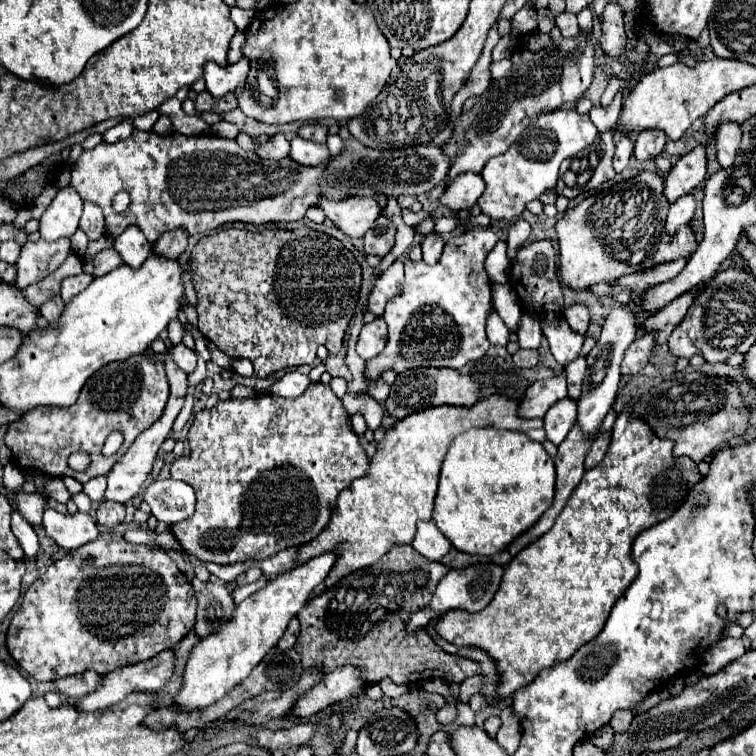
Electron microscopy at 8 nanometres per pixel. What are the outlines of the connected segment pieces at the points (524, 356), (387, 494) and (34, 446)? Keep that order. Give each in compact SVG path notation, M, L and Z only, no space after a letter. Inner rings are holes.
M519 350L513 354L513 362L519 368L533 368L539 362L539 352L537 350Z
M499 394L483 398L473 406L435 406L397 420L377 444L377 454L371 460L367 474L353 480L351 486L339 494L327 528L301 548L299 564L323 552L337 552L335 568L331 568L329 576L315 588L311 598L331 588L343 576L375 564L393 544L413 542L417 522L431 520L439 468L449 444L461 432L473 428L475 418L479 418L479 428L493 426L527 432L529 428L544 426L541 418L521 418L519 404L521 400Z
M133 356L127 358L123 362L111 362L107 366L103 366L99 372L95 372L95 376L91 376L87 380L87 384L83 386L79 400L69 406L69 408L55 408L55 406L39 406L33 408L31 412L25 412L19 420L11 422L5 434L5 444L7 448L13 452L13 464L21 470L29 470L31 474L49 474L49 476L71 476L79 482L87 482L91 478L97 476L107 476L109 470L113 468L113 464L127 452L127 448L133 444L133 440L147 430L155 420L159 420L159 416L163 414L163 408L167 404L167 396L169 396L169 384L167 384L167 376L165 376L165 368L163 362L159 360L159 356ZM113 430L121 430L125 434L125 442L123 446L113 454L113 456L103 456L103 444L105 438L113 432ZM73 452L85 452L91 456L91 464L85 472L75 472L69 466L69 456Z

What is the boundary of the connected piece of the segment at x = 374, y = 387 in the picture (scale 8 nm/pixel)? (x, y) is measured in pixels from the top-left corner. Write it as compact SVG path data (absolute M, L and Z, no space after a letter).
M379 378L379 380L367 380L367 392L369 392L375 400L383 402L383 400L389 396L389 384L385 384L381 378Z

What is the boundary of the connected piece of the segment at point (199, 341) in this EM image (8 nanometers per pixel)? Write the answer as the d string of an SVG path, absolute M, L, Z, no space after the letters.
M187 326L189 328L189 332L193 334L193 338L195 338L195 348L196 352L206 361L210 361L211 356L209 352L209 348L207 348L207 340L204 336L201 336L199 332L195 332L191 326Z

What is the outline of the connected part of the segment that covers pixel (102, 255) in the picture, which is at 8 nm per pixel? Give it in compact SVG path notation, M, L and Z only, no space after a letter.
M105 248L95 256L93 264L95 264L95 274L93 276L103 276L103 274L115 270L117 266L121 266L123 260L121 260L119 252L115 252L115 248Z

